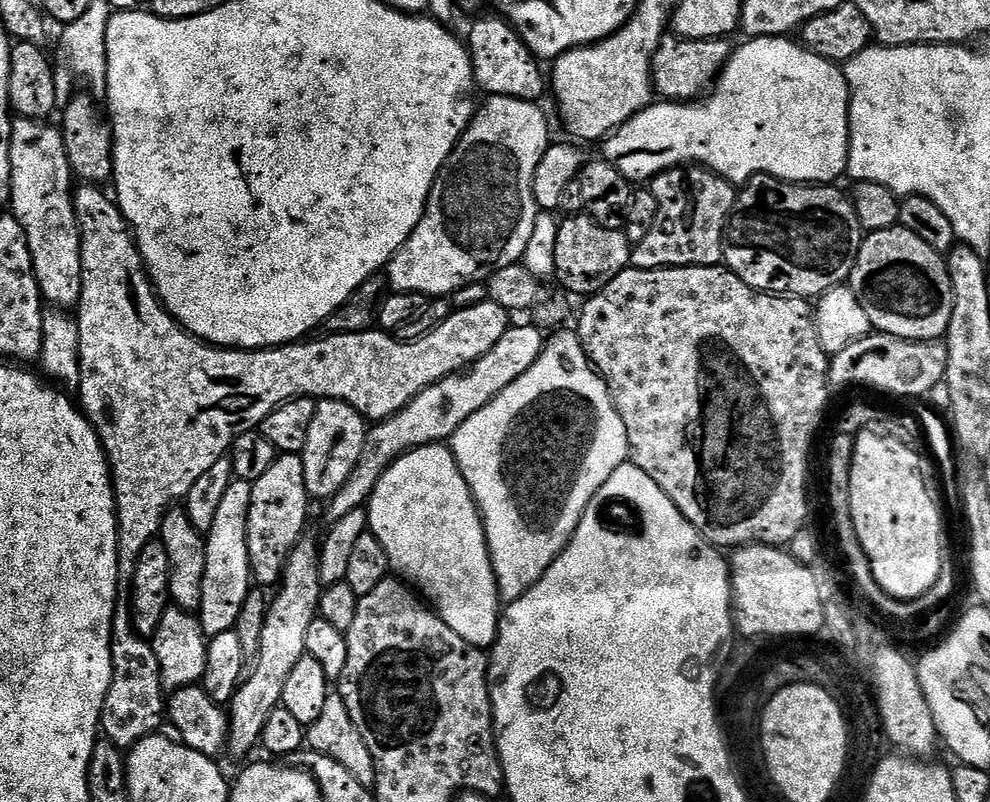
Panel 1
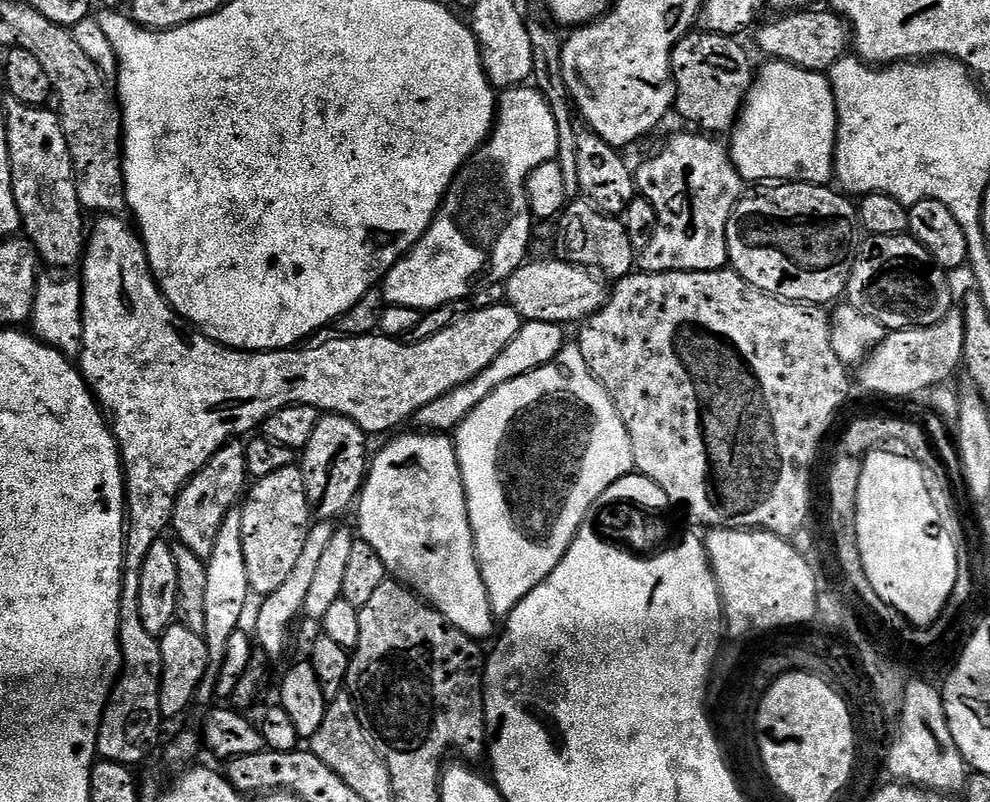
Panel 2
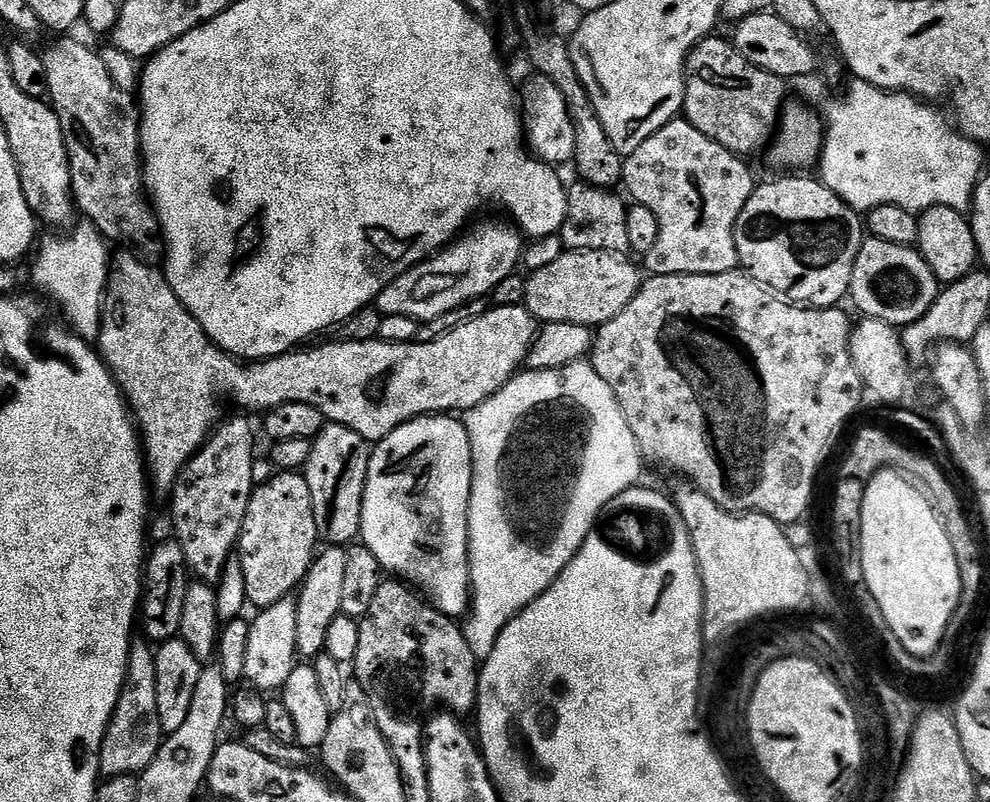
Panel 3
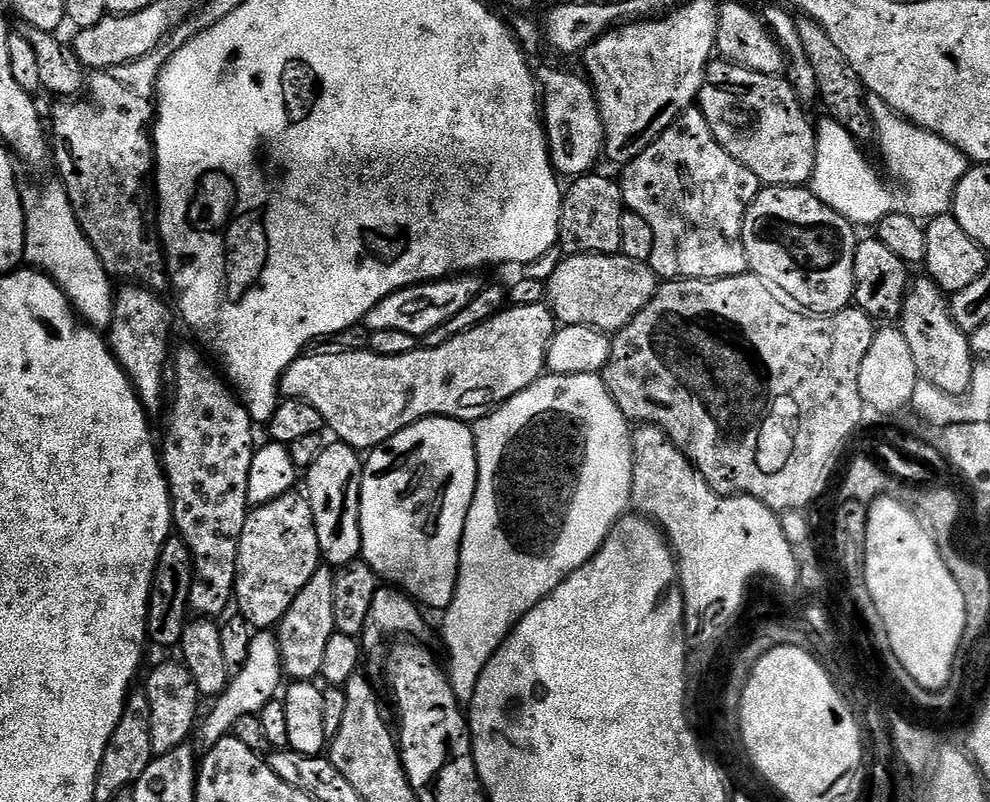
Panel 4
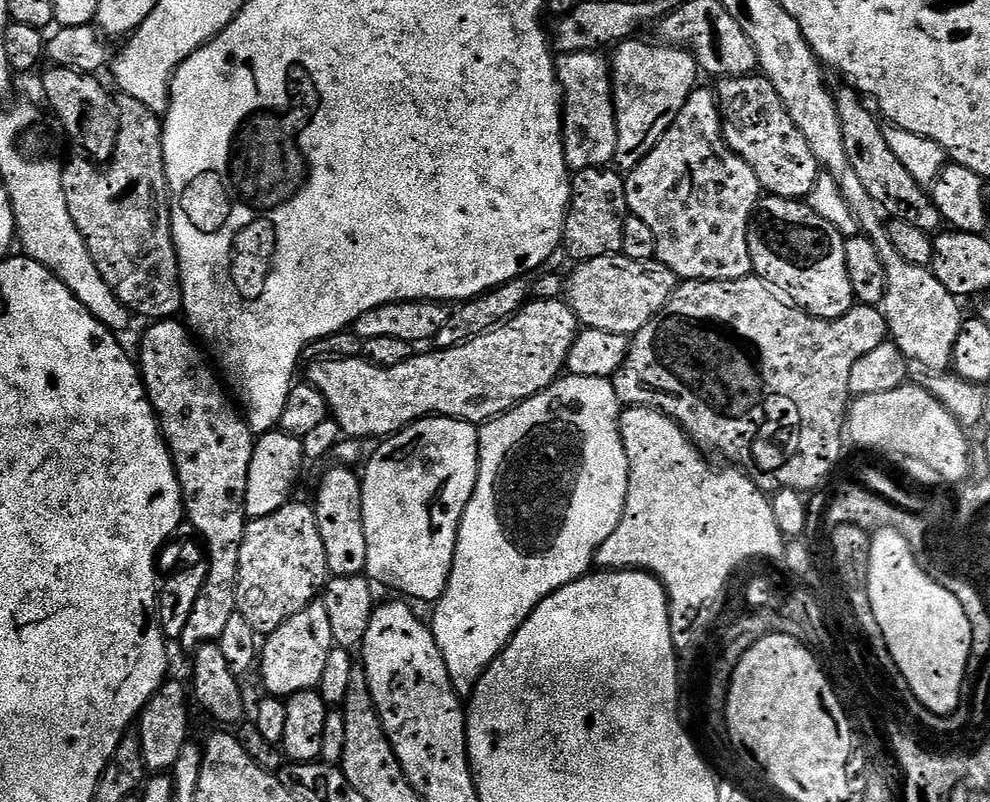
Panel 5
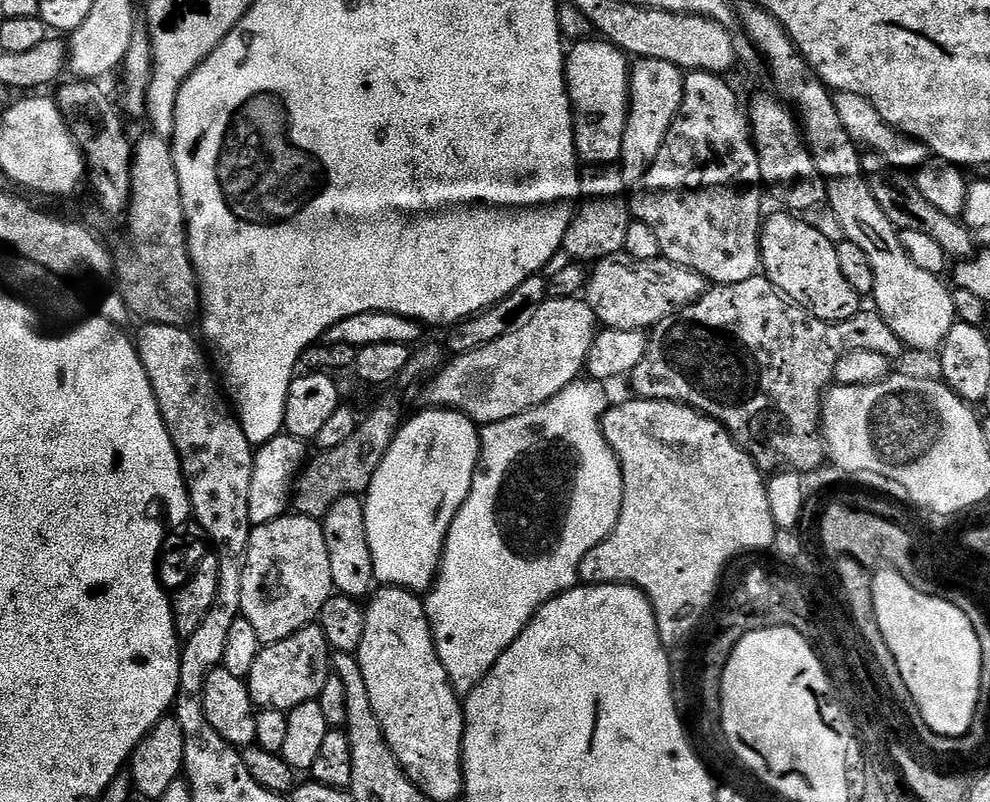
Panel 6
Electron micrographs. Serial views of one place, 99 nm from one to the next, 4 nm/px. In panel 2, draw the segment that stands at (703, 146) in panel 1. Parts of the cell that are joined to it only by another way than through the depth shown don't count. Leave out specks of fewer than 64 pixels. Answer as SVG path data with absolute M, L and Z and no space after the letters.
M769 59L768 64L759 65L752 81L752 88L748 96L744 99L744 107L740 109L739 116L736 117L734 127L731 129L732 144L730 143L730 155L734 166L740 171L740 178L745 182L799 182L802 184L823 184L829 183L828 179L833 179L835 154L836 154L836 99L834 90L830 86L827 75L823 72L811 72L802 66L794 66L785 60Z

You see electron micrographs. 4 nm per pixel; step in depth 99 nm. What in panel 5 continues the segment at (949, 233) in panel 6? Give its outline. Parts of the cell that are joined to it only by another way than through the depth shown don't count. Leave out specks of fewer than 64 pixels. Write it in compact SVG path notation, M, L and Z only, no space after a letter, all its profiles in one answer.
M851 86L843 87L837 87L834 95L838 122L842 122L842 142L846 145L846 158L850 159L854 174L860 179L870 198L874 198L877 209L885 217L907 222L917 230L926 230L929 234L939 233L942 228L940 211L932 203L932 197L926 191L925 185L919 184L914 174L910 174L910 170L902 166L898 154L890 150L890 142L886 142L884 133L885 125L871 107L868 109L864 105L865 97Z

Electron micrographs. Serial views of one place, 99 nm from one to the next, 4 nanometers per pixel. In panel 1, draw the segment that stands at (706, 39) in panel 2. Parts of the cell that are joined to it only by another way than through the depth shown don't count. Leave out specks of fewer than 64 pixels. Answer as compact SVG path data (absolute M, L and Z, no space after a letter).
M675 34L665 35L652 59L652 87L655 95L668 102L691 102L703 97L732 57L734 48L728 43L724 38L684 40Z

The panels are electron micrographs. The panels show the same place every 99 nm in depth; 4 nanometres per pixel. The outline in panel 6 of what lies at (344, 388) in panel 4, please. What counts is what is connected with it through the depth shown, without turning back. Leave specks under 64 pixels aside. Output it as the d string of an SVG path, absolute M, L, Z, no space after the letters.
M549 298L542 306L542 310L538 310L530 326L522 326L522 330L514 330L514 334L506 334L506 338L498 338L498 342L490 342L490 346L470 350L470 354L452 356L427 385L429 386L427 403L437 408L460 412L480 426L514 418L526 410L550 402L550 398L566 390L566 386L581 379L597 335L598 321L587 299Z

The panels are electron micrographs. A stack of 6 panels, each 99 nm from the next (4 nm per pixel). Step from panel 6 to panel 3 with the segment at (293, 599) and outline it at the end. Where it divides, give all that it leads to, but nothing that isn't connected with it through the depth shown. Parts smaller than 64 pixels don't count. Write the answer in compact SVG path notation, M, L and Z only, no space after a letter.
M277 471L270 479L253 487L252 497L246 506L246 518L242 522L238 559L241 564L242 578L245 580L247 603L253 609L269 608L279 600L289 599L304 583L313 560L318 555L318 537L314 522L314 502L310 499L310 486L299 471Z

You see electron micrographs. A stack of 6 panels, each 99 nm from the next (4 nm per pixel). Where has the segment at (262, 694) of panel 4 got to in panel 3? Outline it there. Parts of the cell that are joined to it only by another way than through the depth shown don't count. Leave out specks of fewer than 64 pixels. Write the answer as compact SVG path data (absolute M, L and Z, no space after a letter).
M295 599L279 600L274 606L261 608L250 620L250 643L246 645L244 680L261 694L276 694L298 663L298 610Z

